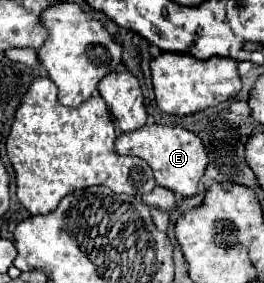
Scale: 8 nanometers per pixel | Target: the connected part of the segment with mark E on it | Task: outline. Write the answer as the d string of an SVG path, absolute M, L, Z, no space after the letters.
M144 125L138 131L124 133L116 139L116 153L120 155L136 155L154 171L156 183L182 195L182 197L194 197L198 195L198 183L206 173L208 165L208 151L204 149L204 143L198 135L182 129L182 127L168 127L168 125Z

